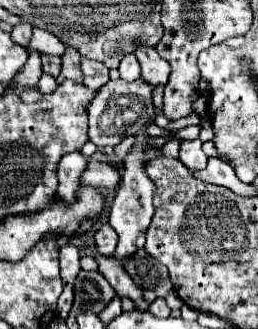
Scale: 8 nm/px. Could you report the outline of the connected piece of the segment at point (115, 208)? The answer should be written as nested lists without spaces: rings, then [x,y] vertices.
[[[136,142],[126,158],[124,158],[124,172],[122,172],[122,184],[114,196],[114,202],[110,206],[110,226],[118,234],[118,246],[114,252],[114,258],[120,262],[134,254],[138,248],[144,246],[146,240],[146,230],[150,226],[150,220],[154,216],[154,196],[156,196],[156,184],[154,180],[146,174],[146,162],[148,162],[148,146]]]

